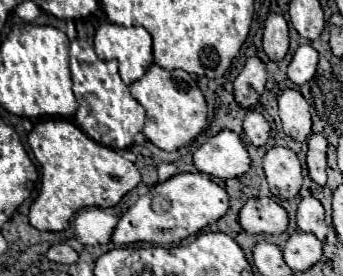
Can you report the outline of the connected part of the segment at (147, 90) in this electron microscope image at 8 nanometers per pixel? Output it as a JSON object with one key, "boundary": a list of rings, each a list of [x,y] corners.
{"boundary":[[[153,63],[141,79],[129,85],[129,89],[147,113],[143,135],[163,151],[177,151],[207,127],[205,97],[197,85],[197,79],[183,69],[167,71]]]}

